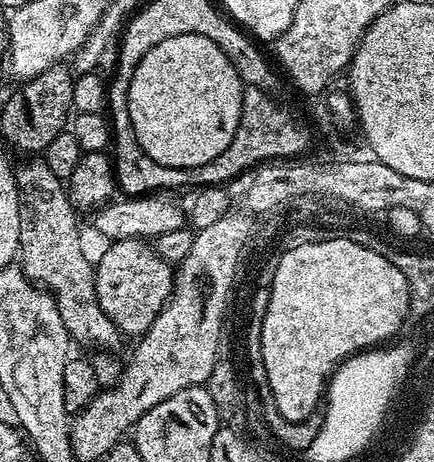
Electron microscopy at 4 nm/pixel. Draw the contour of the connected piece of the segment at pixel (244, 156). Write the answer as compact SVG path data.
M110 79L107 84L107 119L111 125L111 159L113 175L118 189L121 188L126 197L165 194L168 188L193 188L200 190L206 185L228 185L228 180L241 176L245 171L256 169L266 162L289 162L303 153L309 146L303 129L297 120L285 108L280 108L269 97L264 88L245 88L243 106L239 126L235 130L235 138L231 138L231 146L219 154L219 158L211 158L211 162L203 162L198 168L172 168L151 158L139 146L135 138L135 130L129 121L129 91L125 84L117 84Z

